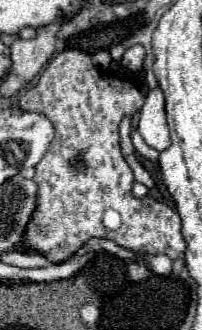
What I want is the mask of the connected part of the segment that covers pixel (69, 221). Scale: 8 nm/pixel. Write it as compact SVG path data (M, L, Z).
M65 48L58 56L50 60L44 68L36 86L32 86L26 94L22 94L18 106L28 112L38 112L50 118L54 124L54 140L48 146L44 158L34 166L36 170L36 208L26 224L24 240L16 246L20 252L34 252L46 256L52 264L56 260L70 260L78 248L82 248L90 238L108 238L122 248L128 248L138 254L166 254L172 260L182 258L186 250L186 240L182 236L180 216L168 204L156 198L134 198L132 184L134 176L130 166L126 164L120 144L118 130L124 116L134 116L140 112L144 104L144 96L140 88L118 76L102 74L94 64L90 54L76 48Z

